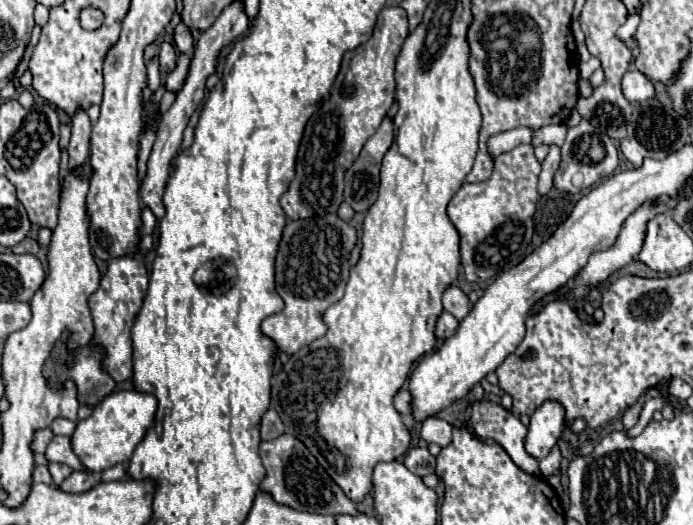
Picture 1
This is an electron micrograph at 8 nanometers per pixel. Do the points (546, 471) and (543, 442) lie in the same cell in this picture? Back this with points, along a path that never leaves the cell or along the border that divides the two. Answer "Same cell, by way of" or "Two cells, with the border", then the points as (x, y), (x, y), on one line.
Two cells, with the border (539, 462), (542, 459), (544, 459), (544, 457), (547, 457), (548, 453), (550, 453), (550, 451), (555, 446), (557, 446)

